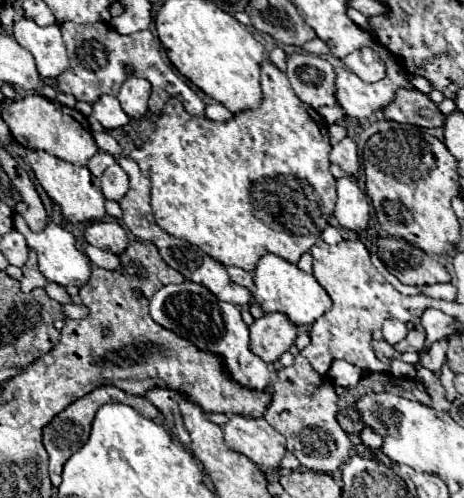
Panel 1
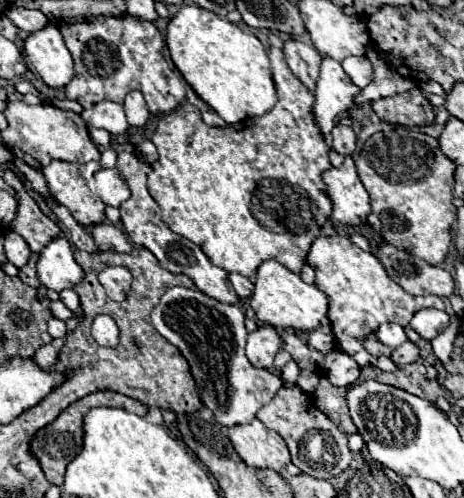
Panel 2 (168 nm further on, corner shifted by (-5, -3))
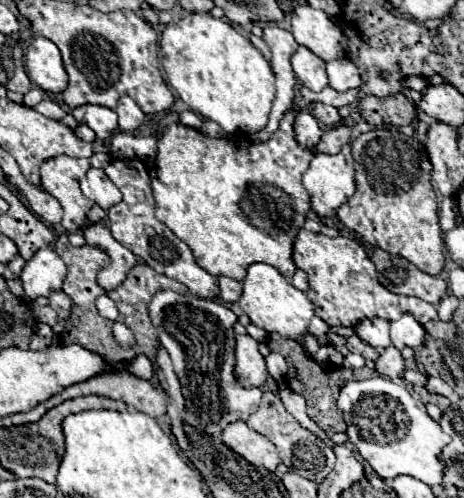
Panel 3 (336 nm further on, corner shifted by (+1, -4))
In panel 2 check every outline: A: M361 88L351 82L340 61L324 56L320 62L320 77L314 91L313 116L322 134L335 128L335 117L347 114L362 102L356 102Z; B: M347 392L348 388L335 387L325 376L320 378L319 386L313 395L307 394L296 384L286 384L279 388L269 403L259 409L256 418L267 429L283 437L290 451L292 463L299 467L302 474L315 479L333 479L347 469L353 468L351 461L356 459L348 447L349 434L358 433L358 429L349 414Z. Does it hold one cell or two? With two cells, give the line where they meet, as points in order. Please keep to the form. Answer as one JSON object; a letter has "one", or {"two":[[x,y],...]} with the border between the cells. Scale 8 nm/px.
{"A":"one","B":{"two":[[313,395],[313,402],[348,435]]}}

